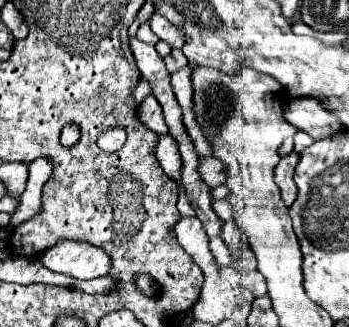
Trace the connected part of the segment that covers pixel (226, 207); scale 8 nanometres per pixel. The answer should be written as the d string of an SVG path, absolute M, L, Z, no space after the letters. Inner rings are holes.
M215 200L212 207L217 216L219 216L223 222L233 218L233 208L227 200Z

